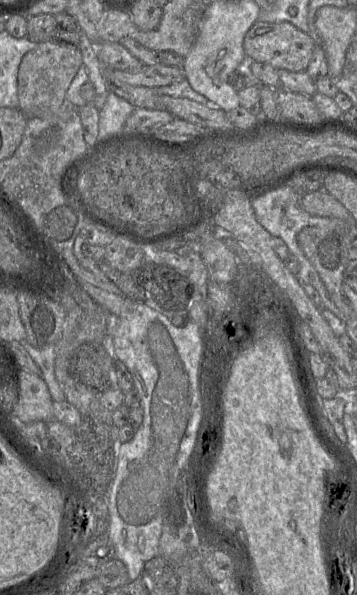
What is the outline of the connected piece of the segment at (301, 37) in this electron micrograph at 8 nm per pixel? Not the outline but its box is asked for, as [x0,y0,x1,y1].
[243,20,317,72]

